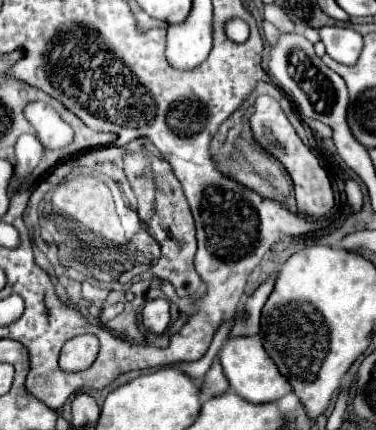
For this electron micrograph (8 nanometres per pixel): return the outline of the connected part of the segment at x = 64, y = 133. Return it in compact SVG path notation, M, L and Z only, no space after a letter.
M42 101L28 103L28 107L24 107L24 115L36 129L36 133L46 149L60 149L60 147L66 147L68 143L72 143L70 125L66 125L52 107L46 107L46 103L42 103Z

